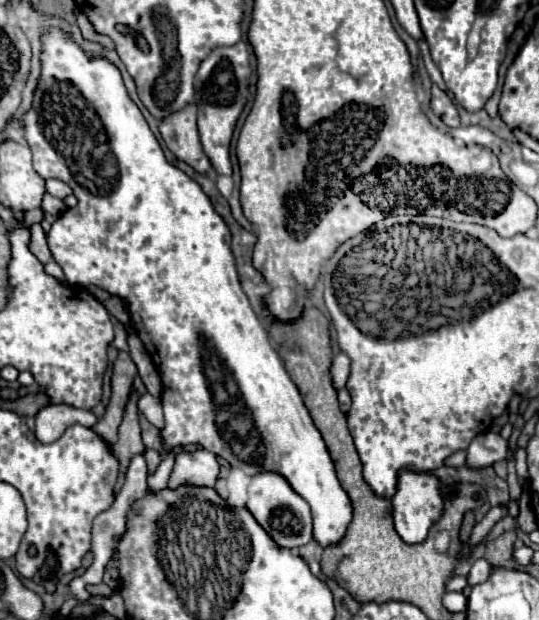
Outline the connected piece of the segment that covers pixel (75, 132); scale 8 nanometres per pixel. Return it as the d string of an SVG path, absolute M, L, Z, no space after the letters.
M57 29L47 31L41 37L41 41L43 41L41 79L39 79L37 89L35 89L33 107L25 115L25 141L29 143L31 153L33 153L33 169L43 179L55 177L55 179L65 181L73 189L73 195L79 201L73 209L65 209L55 219L55 223L51 225L51 229L47 233L47 245L51 249L55 263L63 269L69 285L79 285L79 287L97 285L99 289L107 291L109 295L117 295L125 301L127 311L131 313L131 325L137 331L139 339L143 341L149 357L153 355L151 359L153 359L153 363L161 375L161 383L163 383L161 401L163 401L163 413L165 413L165 429L161 431L161 435L163 435L165 447L173 449L173 447L179 447L185 443L201 443L201 447L205 447L207 451L227 459L231 463L231 467L239 467L247 475L257 475L257 473L265 473L265 471L279 473L291 485L291 489L309 503L311 513L313 513L313 539L321 547L337 545L345 537L347 527L349 527L351 517L353 517L351 499L337 479L335 465L329 457L325 441L323 441L321 433L317 431L317 427L313 425L309 411L303 405L303 399L299 395L297 385L291 381L285 367L281 365L279 353L269 343L267 331L263 329L261 321L253 313L253 309L251 309L251 305L249 305L249 301L241 289L237 269L235 269L235 257L231 253L231 235L229 235L229 229L225 227L225 221L213 211L213 205L209 203L209 197L201 191L201 187L193 179L189 179L181 169L167 163L167 159L165 159L155 135L151 133L147 121L143 119L139 107L129 99L127 89L125 89L123 79L121 79L121 73L117 71L115 65L111 65L105 59L89 59L63 31L57 31Z

